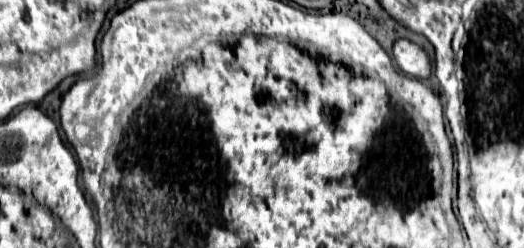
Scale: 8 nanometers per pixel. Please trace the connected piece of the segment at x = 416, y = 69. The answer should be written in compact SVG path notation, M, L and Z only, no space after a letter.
M399 39L393 45L393 59L397 63L397 67L411 75L411 77L419 77L419 79L427 79L431 75L431 59L425 53L425 49L421 49L419 45L415 45L409 39Z

